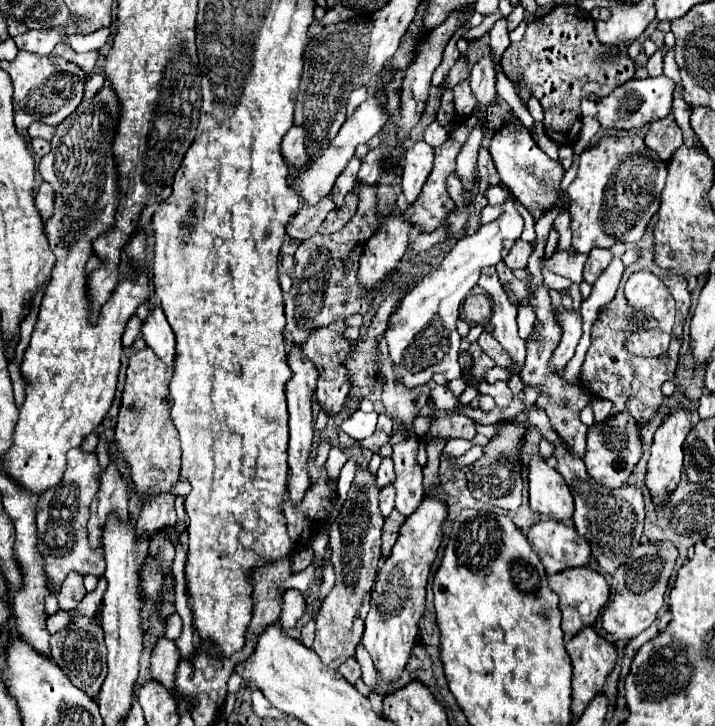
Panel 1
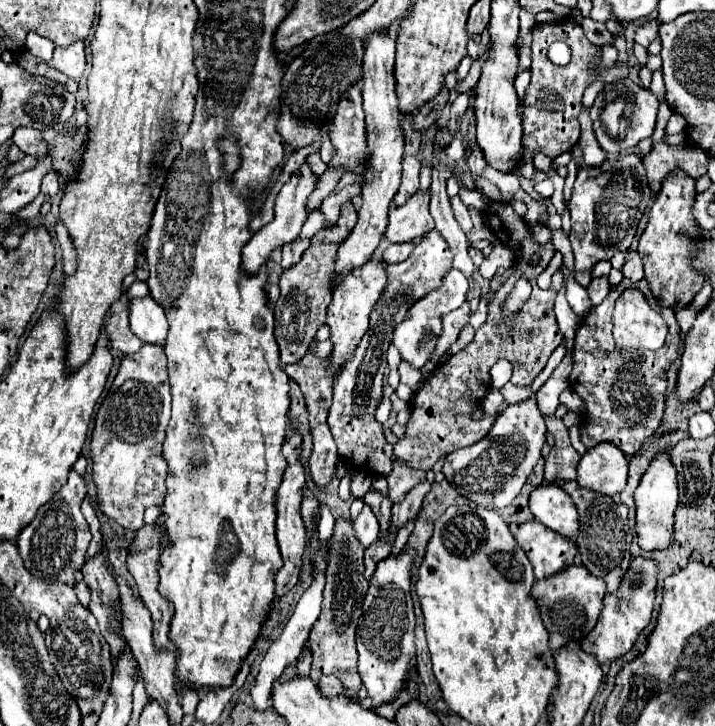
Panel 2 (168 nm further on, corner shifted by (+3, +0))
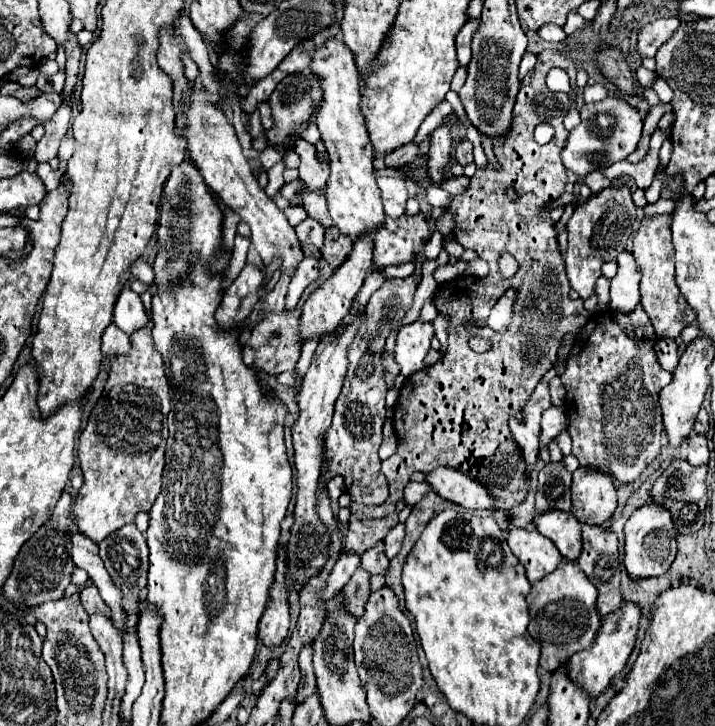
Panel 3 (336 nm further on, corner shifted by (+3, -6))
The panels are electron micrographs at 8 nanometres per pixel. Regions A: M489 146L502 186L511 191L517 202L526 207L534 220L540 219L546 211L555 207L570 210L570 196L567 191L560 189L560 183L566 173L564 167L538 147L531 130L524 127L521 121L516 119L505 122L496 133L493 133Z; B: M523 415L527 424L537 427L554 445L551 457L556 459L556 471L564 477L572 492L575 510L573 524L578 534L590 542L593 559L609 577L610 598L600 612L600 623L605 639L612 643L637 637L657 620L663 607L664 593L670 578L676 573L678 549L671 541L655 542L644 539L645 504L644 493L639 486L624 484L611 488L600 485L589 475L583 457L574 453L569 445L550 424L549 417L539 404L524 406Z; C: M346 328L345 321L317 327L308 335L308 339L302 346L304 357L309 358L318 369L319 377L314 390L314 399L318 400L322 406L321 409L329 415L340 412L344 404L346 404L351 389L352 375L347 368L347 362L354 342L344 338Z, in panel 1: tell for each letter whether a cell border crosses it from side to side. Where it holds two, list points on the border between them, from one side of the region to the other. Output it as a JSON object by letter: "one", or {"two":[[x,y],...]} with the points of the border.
{"A":"one","B":{"two":[[643,538],[633,553],[610,577]]},"C":"one"}

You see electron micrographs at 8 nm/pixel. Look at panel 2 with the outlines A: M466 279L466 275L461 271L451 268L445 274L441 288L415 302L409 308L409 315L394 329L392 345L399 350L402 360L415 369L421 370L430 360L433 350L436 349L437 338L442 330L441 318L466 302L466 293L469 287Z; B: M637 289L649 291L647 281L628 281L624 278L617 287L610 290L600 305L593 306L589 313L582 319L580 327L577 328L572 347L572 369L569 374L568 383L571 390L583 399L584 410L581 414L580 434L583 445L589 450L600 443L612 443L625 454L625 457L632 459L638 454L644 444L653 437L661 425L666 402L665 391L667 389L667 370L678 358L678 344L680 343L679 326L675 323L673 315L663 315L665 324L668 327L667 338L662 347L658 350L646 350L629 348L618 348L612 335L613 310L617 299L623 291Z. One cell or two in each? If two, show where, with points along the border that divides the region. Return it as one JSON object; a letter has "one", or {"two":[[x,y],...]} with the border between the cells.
{"A":"one","B":"one"}

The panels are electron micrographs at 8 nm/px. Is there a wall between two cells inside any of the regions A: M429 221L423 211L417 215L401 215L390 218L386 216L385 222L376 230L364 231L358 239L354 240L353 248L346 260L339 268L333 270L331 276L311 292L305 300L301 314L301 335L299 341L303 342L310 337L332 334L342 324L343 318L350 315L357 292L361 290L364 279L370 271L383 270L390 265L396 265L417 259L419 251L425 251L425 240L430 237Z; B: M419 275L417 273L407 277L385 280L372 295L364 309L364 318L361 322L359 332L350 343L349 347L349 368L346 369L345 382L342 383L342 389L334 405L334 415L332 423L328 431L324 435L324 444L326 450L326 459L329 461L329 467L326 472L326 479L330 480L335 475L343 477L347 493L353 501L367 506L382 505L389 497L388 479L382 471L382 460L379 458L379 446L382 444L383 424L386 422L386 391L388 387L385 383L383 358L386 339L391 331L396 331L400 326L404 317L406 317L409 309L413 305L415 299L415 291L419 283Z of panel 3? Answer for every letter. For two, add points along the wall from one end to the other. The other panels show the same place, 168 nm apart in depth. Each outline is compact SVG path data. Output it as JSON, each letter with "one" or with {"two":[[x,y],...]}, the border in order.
{"A":{"two":[[374,230],[372,237],[372,263],[375,268]]},"B":"one"}

